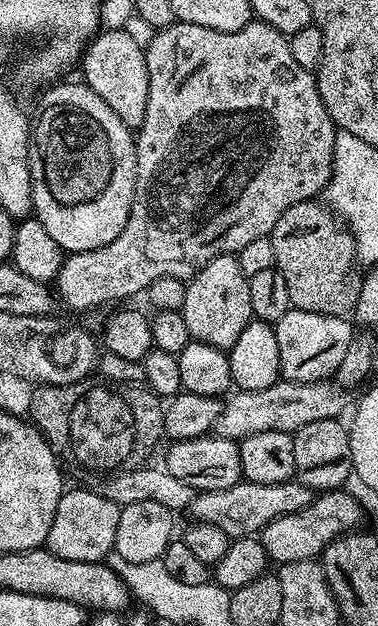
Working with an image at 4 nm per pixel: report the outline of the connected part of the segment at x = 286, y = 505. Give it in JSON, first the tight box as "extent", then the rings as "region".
{"extent":[188,481,315,537],"region":[[[290,481],[279,485],[255,485],[239,482],[231,485],[231,489],[205,491],[198,494],[188,508],[188,514],[199,523],[219,525],[223,533],[231,537],[256,536],[267,524],[283,517],[287,513],[299,513],[299,509],[307,509],[315,498],[315,493],[307,485]]]}

